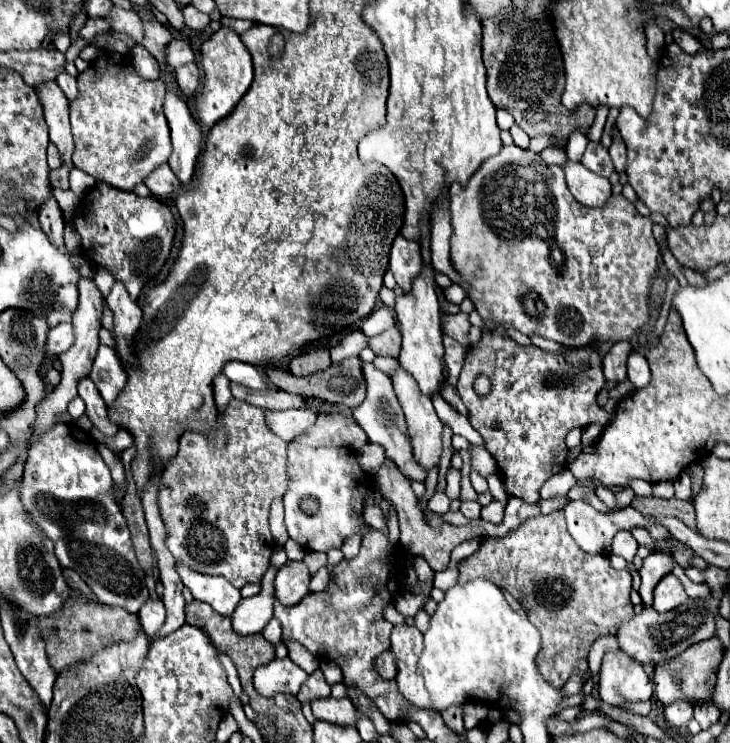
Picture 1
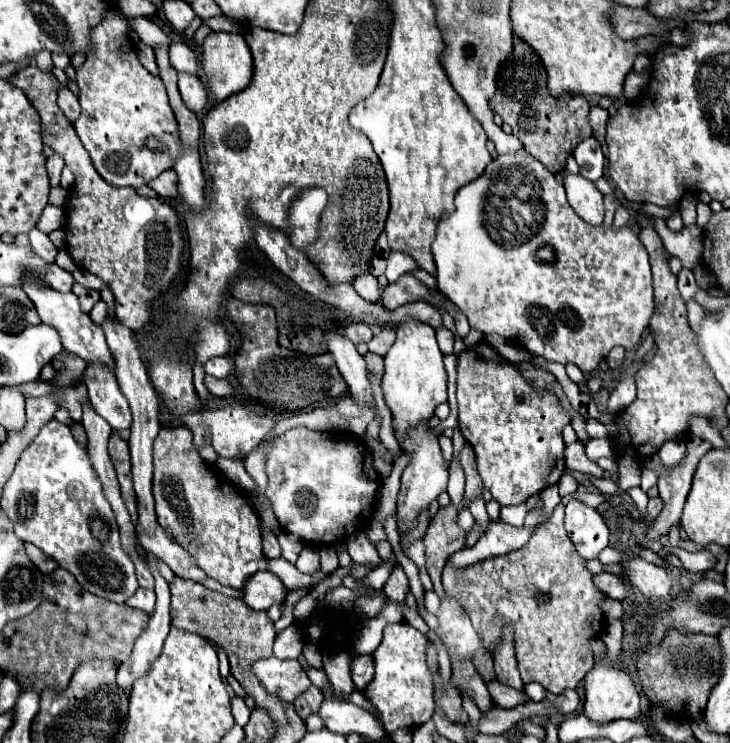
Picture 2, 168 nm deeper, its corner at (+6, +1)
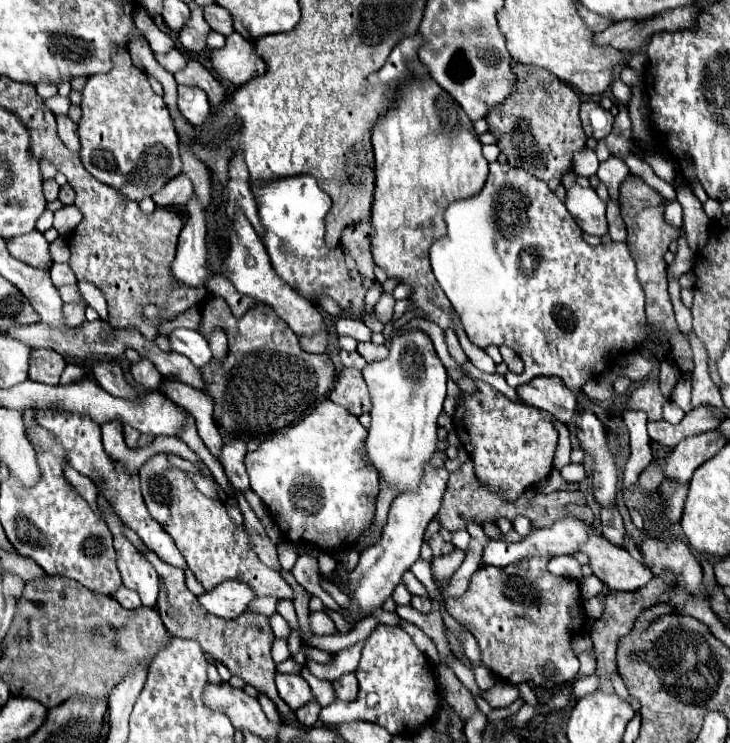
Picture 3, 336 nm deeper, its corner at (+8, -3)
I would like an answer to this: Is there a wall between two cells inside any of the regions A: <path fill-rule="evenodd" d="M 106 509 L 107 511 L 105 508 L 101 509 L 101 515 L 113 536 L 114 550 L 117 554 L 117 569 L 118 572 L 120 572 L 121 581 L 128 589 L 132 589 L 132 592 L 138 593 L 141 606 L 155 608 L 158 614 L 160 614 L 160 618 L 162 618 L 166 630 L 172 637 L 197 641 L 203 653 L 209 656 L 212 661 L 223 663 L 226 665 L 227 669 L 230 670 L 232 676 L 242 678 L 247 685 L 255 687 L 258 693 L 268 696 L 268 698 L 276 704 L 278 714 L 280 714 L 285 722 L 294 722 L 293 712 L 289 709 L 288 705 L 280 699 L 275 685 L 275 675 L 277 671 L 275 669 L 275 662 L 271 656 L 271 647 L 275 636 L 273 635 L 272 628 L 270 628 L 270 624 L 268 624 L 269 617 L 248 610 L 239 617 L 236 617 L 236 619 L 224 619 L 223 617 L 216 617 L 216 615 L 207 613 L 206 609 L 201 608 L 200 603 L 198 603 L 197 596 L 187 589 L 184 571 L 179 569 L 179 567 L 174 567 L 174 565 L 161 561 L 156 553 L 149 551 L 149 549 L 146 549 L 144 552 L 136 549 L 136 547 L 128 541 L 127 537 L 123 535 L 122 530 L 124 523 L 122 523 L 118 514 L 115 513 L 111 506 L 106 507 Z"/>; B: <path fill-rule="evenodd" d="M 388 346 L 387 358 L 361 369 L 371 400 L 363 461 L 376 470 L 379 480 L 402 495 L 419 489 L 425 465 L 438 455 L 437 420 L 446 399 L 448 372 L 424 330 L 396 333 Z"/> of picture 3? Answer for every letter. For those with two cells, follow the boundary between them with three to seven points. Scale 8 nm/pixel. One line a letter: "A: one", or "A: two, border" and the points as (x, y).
A: two, border (142, 552), (141, 554), (152, 565), (159, 581), (155, 607)
B: one

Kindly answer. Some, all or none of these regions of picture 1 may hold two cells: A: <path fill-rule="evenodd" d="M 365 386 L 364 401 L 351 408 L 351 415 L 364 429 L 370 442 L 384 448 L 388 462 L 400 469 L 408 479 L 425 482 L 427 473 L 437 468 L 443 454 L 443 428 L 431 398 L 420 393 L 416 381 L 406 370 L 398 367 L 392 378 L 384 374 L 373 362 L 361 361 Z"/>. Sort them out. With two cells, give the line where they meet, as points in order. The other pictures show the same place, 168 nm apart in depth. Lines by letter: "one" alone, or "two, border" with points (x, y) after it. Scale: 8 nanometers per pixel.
A: two, border (391, 378), (393, 392), (397, 397), (397, 402), (405, 419), (411, 455), (427, 472)

